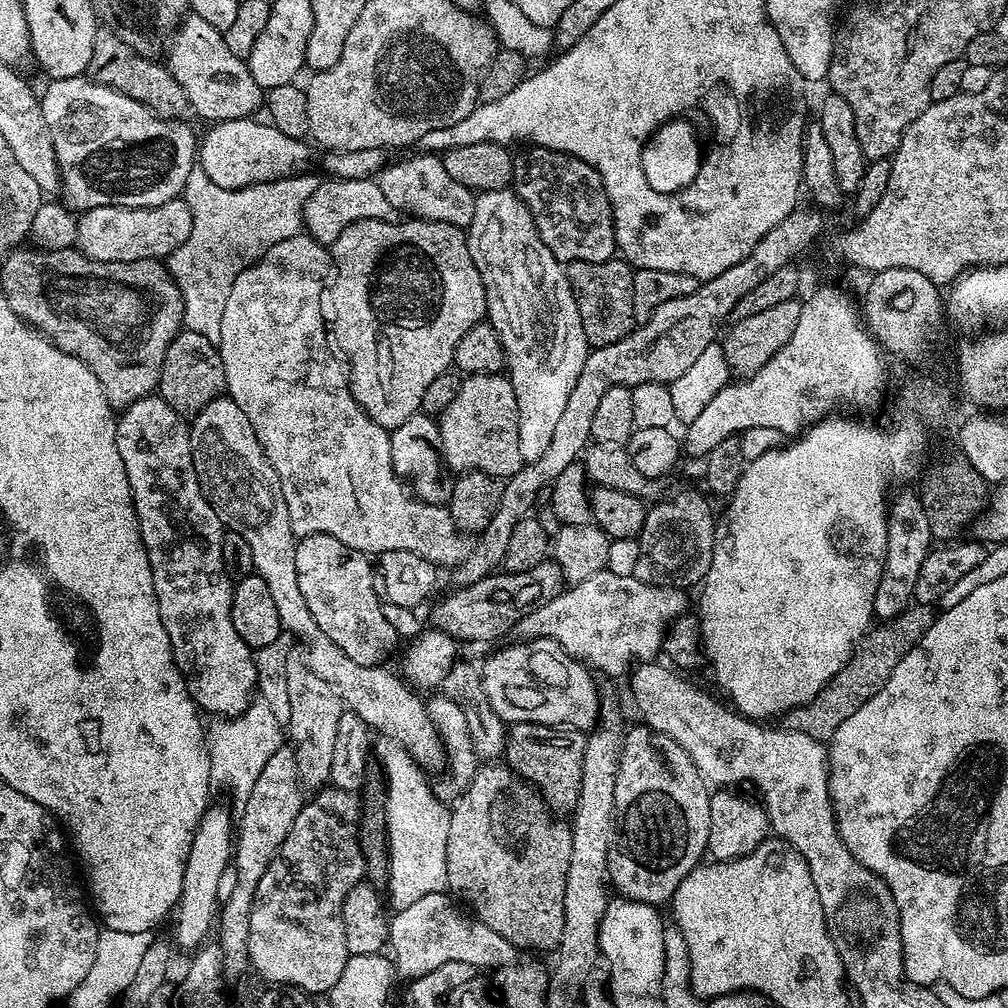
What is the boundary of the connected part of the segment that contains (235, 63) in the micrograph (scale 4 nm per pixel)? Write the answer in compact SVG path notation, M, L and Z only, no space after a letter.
M191 14L185 15L180 22L180 27L170 37L170 43L166 48L167 56L166 67L169 72L174 74L178 86L182 86L182 90L186 90L189 109L193 113L196 111L202 119L208 120L207 122L242 120L256 114L259 108L261 111L262 89L254 82L247 63L238 59L234 54L230 54L230 50L226 50L224 34L214 30L214 26L210 26L210 22Z

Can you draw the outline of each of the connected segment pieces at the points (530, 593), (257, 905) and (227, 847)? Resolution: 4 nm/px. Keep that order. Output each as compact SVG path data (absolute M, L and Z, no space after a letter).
M552 558L543 560L538 566L530 566L530 570L522 570L521 572L500 570L478 582L459 587L456 590L458 592L438 601L430 612L432 620L430 622L433 627L450 634L457 641L469 640L472 644L488 644L491 640L502 639L507 632L511 633L515 629L516 623L522 618L526 618L526 614L546 606L546 602L550 602L554 598L558 598L558 594L563 592L565 587L566 581L562 570L557 566L555 559Z
M325 786L294 818L286 842L262 874L250 910L248 963L272 986L302 988L309 994L328 994L348 960L342 906L346 894L365 879L360 845L362 800L355 792Z
M210 806L202 814L186 858L186 870L182 878L180 902L174 909L176 940L184 948L197 949L204 941L211 924L218 916L218 901L221 899L220 883L224 871L229 871L234 858L234 816L224 808Z

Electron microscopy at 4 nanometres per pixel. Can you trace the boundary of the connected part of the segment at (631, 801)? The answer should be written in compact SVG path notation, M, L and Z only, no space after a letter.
M647 726L639 727L629 727L624 733L624 748L614 787L616 828L609 850L607 879L623 899L661 906L669 903L682 878L691 874L705 855L710 834L710 788L700 777L690 754L686 754L674 738L666 738L666 734Z

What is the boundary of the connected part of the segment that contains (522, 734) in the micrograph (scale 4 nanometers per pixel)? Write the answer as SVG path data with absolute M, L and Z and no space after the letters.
M516 722L507 729L503 759L521 780L532 785L556 814L572 814L582 786L585 733L548 722Z

